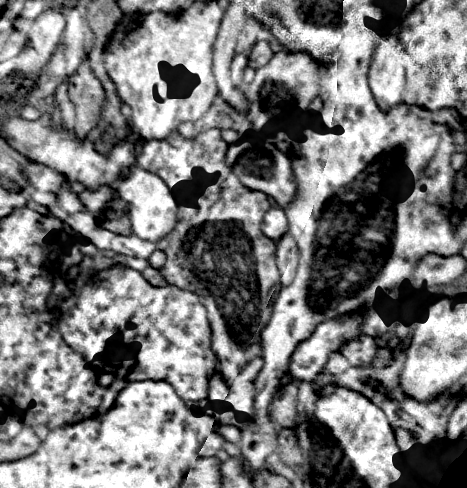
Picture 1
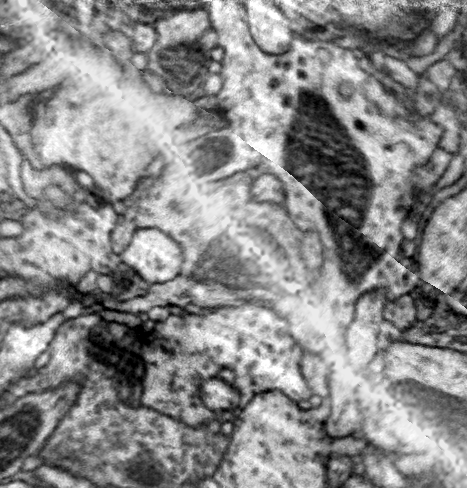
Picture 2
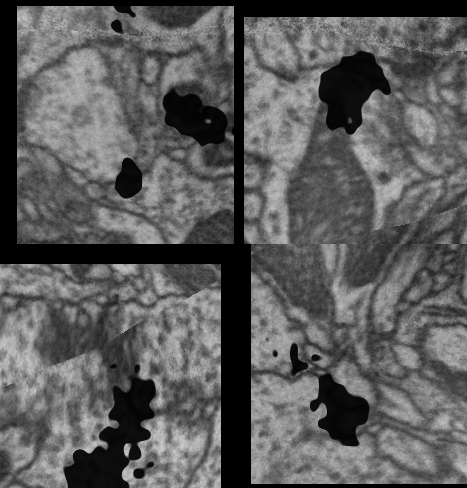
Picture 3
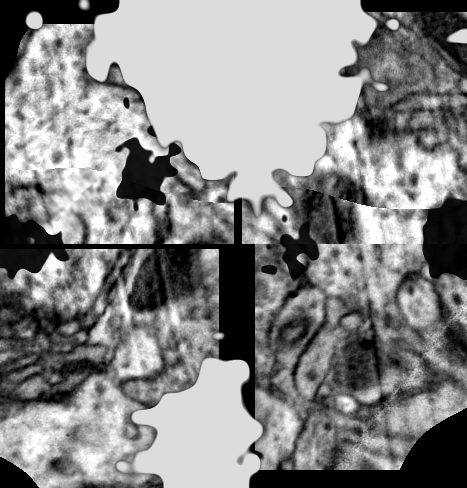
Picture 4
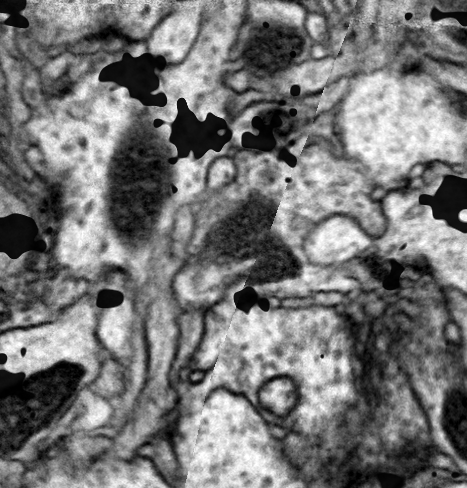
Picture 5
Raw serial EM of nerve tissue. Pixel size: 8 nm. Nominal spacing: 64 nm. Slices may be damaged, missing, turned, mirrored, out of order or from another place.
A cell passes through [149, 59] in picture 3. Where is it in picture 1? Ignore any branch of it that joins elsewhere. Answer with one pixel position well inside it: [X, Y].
[260, 55]

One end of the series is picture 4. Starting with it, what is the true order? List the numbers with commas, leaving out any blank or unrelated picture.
4, 5, 2, 1, 3

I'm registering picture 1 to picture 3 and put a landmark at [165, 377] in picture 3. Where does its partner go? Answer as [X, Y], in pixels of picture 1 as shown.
[102, 333]

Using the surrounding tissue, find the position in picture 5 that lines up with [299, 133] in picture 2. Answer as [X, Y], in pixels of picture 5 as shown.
[160, 141]

